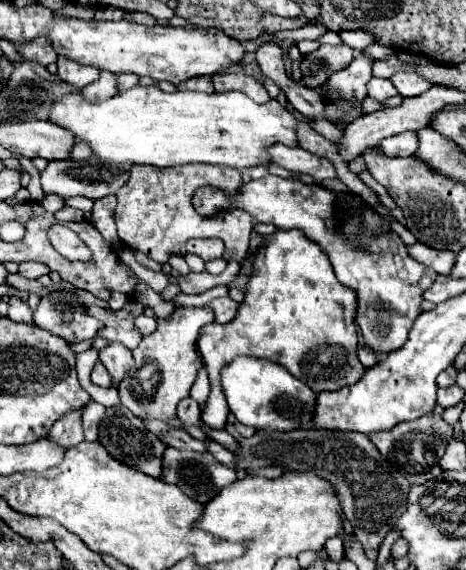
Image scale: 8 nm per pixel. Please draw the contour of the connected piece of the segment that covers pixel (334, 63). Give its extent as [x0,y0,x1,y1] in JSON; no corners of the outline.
[301,44,353,88]

